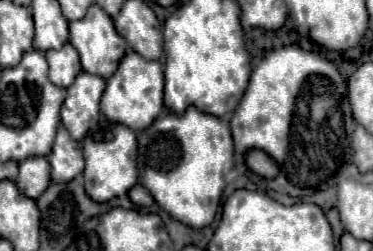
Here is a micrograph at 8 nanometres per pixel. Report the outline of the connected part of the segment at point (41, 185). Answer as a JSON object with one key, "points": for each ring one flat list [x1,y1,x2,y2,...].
{"points":[[30,157,20,163,20,175,16,187,30,199,38,199,50,185,50,163,46,157]]}

